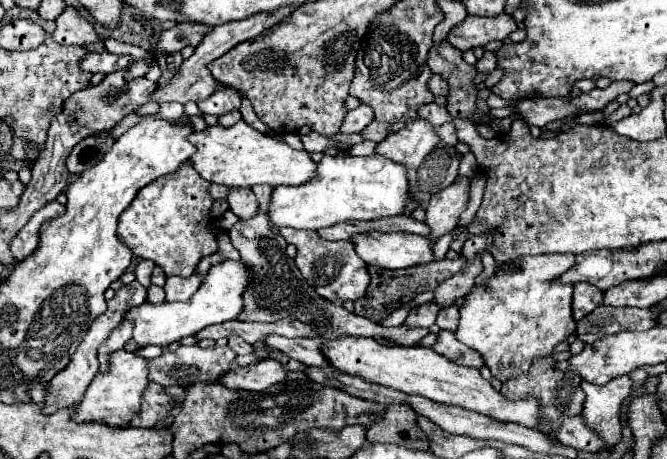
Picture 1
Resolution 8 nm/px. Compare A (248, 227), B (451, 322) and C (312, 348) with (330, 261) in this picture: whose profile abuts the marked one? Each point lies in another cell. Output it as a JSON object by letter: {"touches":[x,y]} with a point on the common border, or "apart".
{"A":{"touches":[312,286]},"B":"apart","C":"apart"}

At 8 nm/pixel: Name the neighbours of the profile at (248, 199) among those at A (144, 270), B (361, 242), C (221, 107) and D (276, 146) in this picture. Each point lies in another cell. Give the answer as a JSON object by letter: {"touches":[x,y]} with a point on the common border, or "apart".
{"A":"apart","B":"apart","C":"apart","D":{"touches":[240,187]}}

